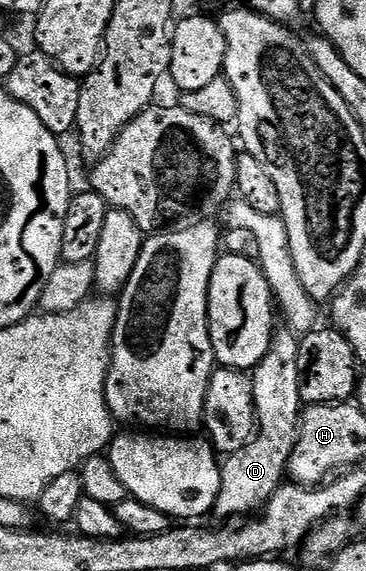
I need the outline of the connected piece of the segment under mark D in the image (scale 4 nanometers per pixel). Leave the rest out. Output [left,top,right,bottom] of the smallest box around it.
[214,331,302,517]

